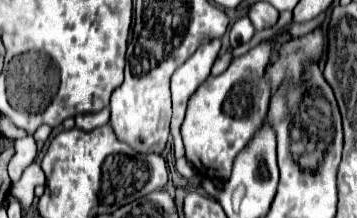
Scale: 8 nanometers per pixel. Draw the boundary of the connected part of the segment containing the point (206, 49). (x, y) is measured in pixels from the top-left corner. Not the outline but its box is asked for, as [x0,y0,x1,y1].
[170,40,220,158]

